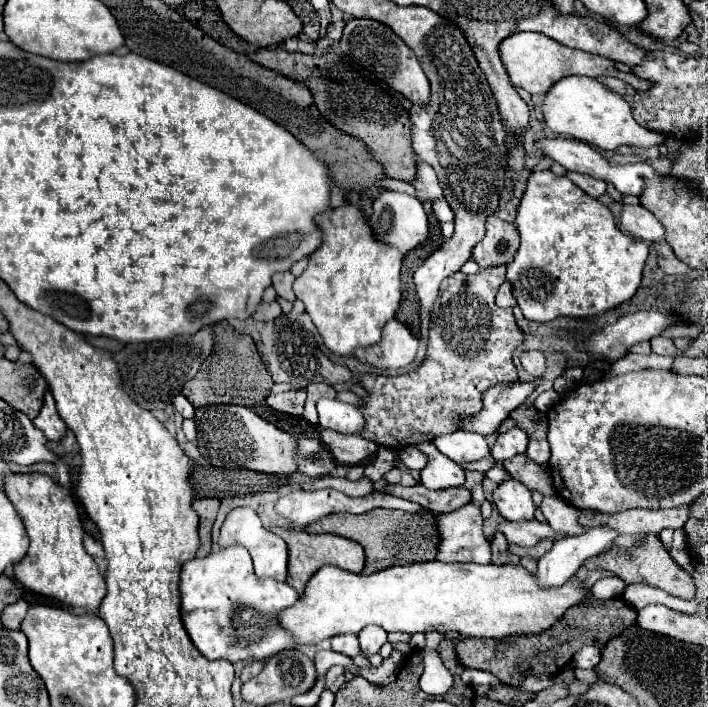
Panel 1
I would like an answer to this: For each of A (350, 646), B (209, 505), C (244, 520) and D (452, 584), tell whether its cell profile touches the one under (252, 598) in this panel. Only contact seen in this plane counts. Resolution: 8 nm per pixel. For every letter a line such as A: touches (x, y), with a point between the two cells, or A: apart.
A: apart
B: touches (204, 556)
C: touches (252, 564)
D: touches (285, 627)

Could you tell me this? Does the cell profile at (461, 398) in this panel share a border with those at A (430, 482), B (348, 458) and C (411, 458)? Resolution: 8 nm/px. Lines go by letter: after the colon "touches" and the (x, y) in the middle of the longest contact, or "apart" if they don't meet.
A: touches (423, 441)
B: touches (369, 439)
C: touches (406, 447)

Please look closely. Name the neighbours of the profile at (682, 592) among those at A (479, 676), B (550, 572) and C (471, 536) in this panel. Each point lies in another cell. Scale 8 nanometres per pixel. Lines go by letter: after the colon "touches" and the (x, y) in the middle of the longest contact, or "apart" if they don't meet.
A: apart
B: touches (594, 555)
C: apart

